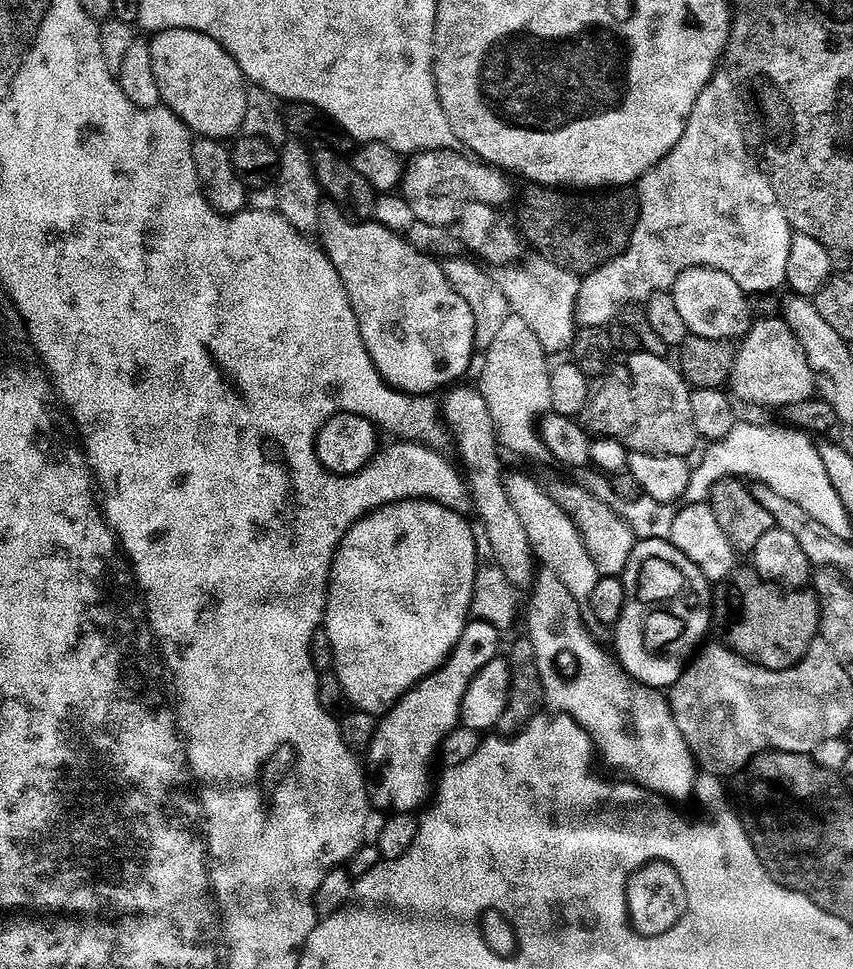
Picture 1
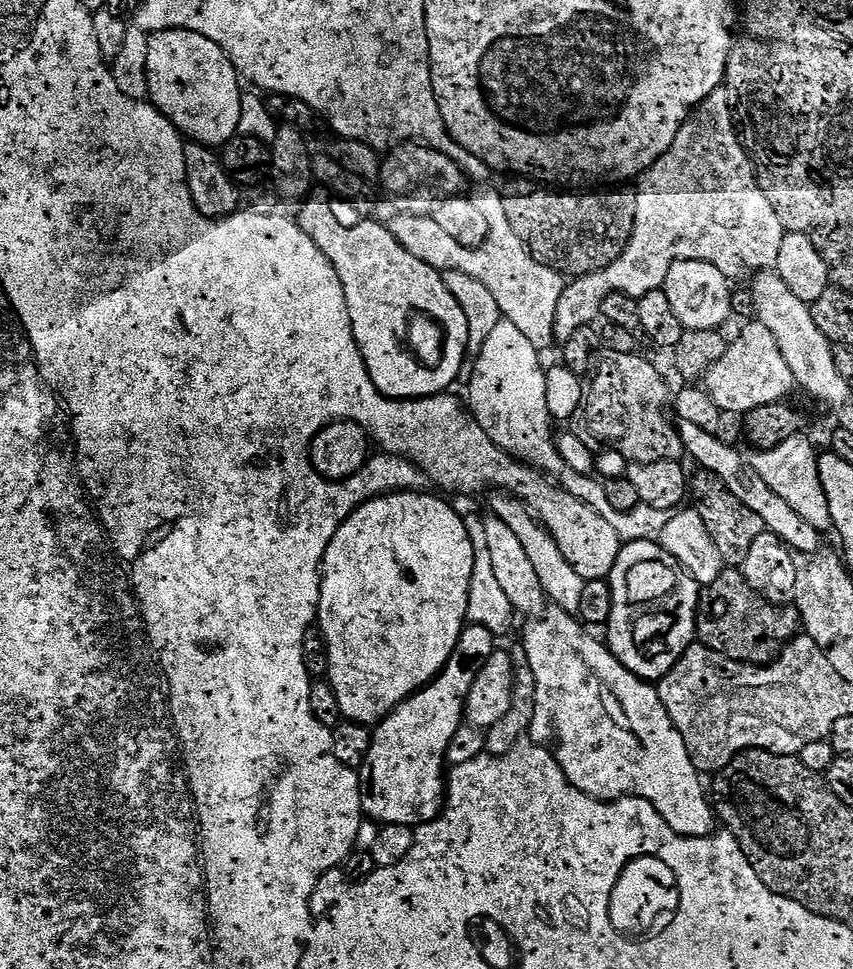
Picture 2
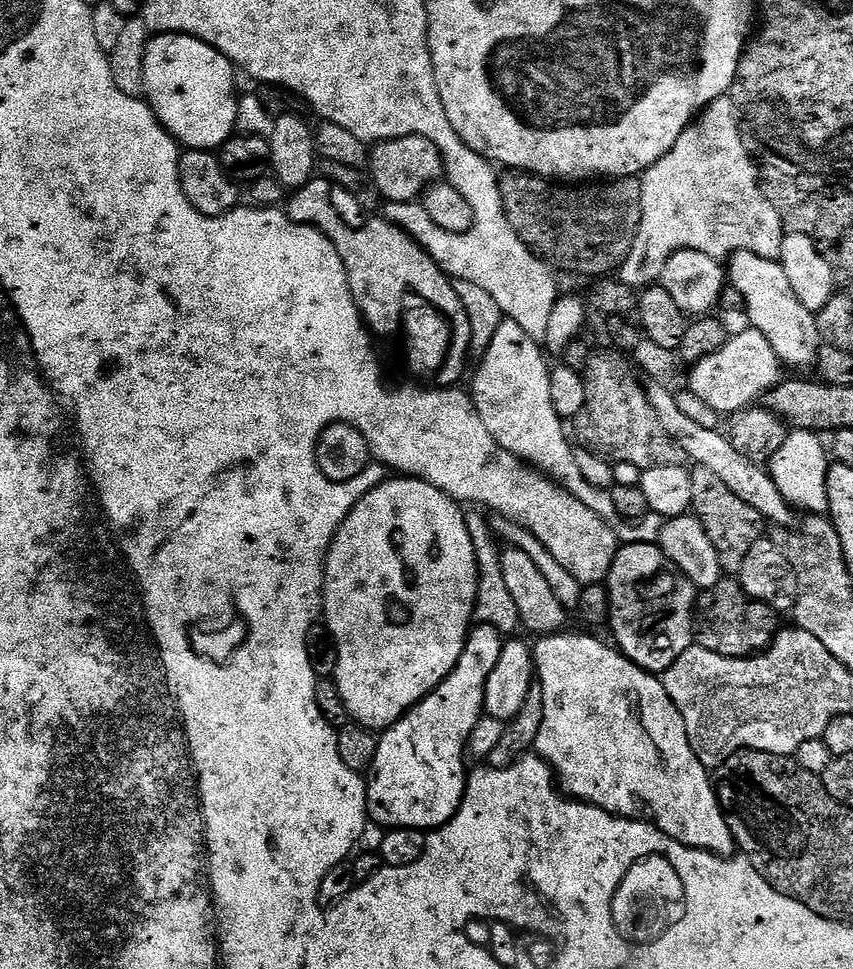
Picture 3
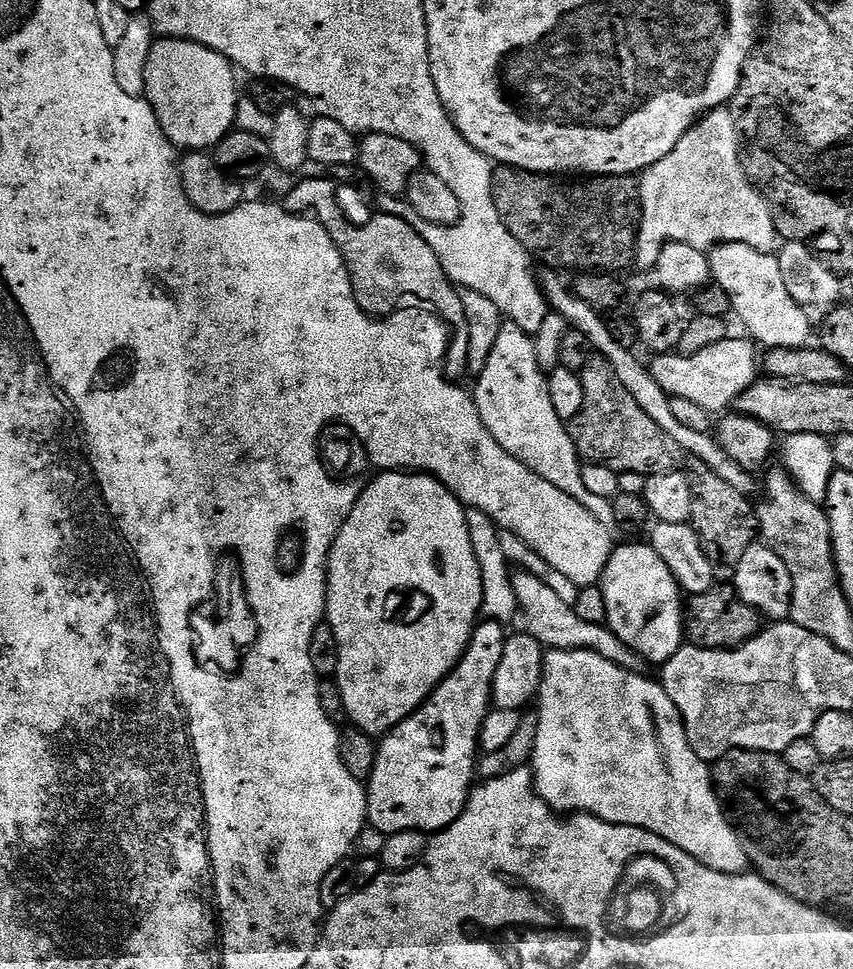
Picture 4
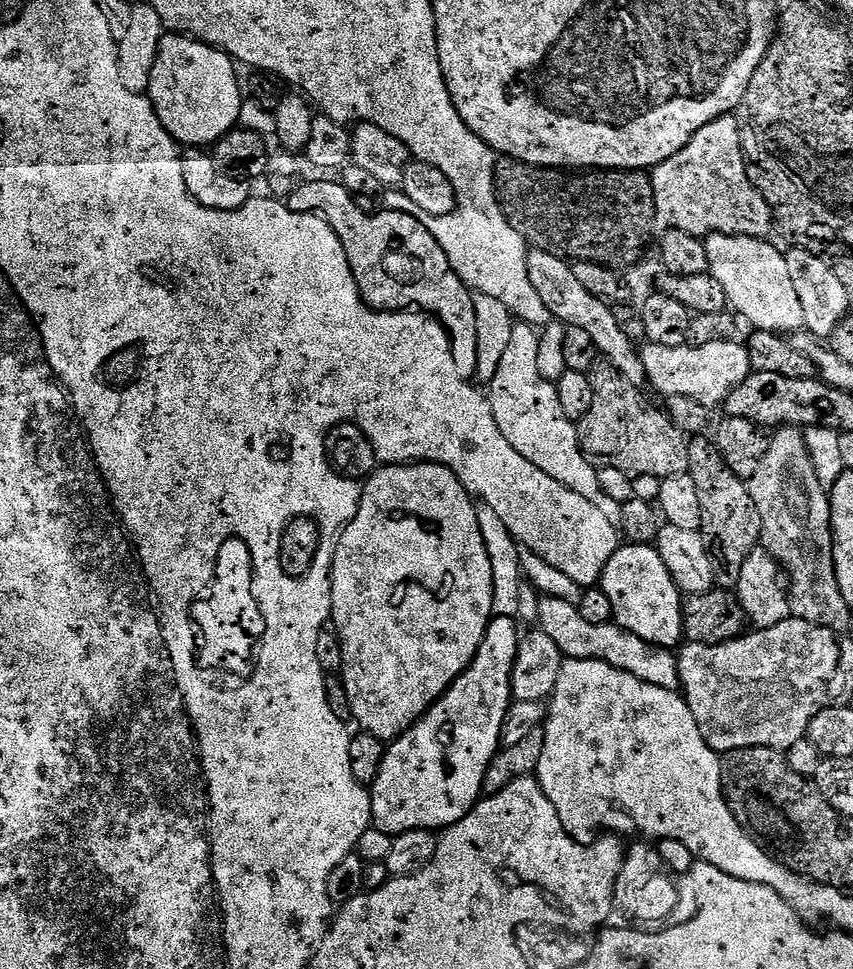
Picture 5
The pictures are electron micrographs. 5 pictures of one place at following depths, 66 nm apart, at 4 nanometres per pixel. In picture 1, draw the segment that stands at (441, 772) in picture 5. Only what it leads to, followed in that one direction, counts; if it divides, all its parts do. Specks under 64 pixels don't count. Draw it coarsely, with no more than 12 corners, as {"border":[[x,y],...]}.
{"border":[[469,619],[444,665],[377,723],[366,753],[375,811],[416,814],[462,698],[501,655]]}

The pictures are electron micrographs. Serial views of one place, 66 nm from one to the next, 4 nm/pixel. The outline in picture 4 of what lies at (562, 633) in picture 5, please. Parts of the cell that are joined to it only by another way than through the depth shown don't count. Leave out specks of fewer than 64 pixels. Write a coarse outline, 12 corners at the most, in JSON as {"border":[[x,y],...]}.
{"border":[[513,571],[528,635],[641,671],[604,624],[586,622],[535,571]]}

